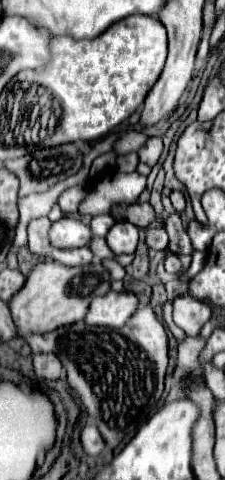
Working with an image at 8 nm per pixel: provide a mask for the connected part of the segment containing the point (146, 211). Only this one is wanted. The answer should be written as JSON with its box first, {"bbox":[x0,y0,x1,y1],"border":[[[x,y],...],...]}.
{"bbox":[112,202,156,228],"border":[[[148,202],[130,204],[130,206],[114,206],[112,216],[116,220],[128,220],[128,222],[136,224],[138,228],[150,228],[156,222],[156,212]]]}

